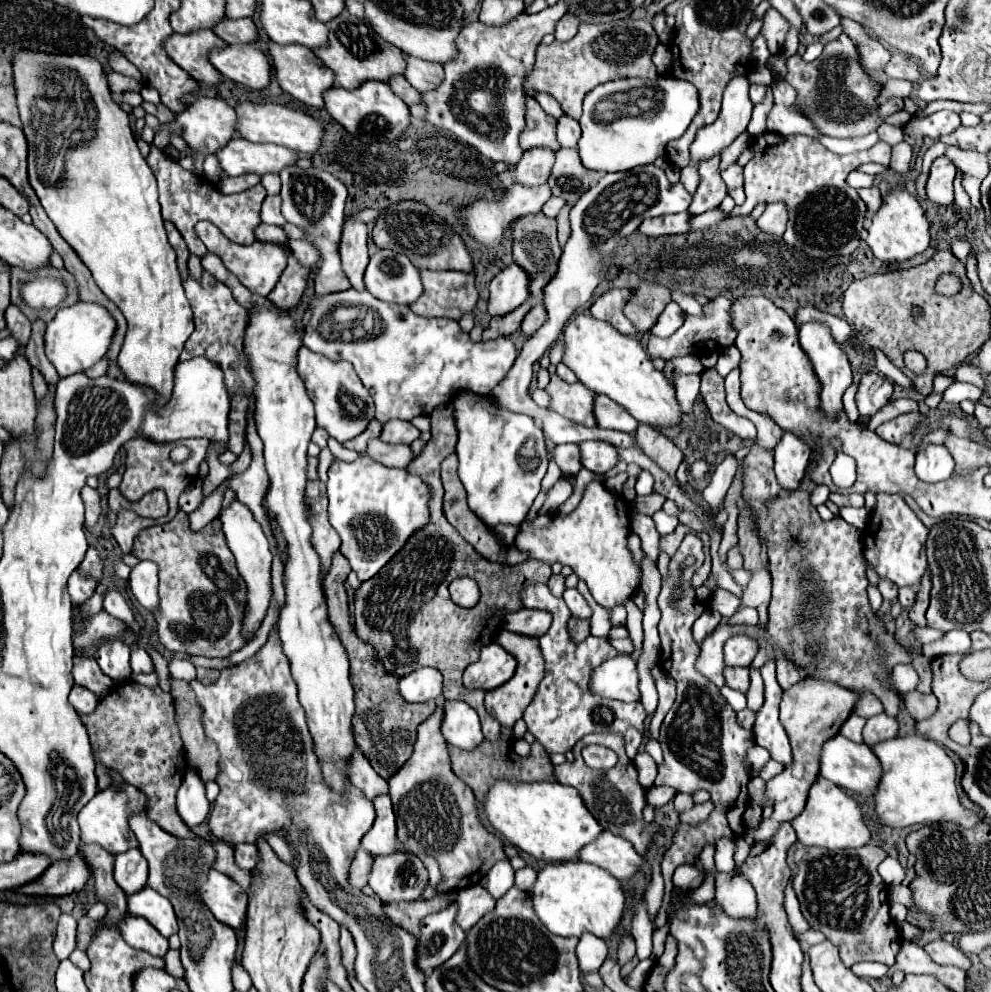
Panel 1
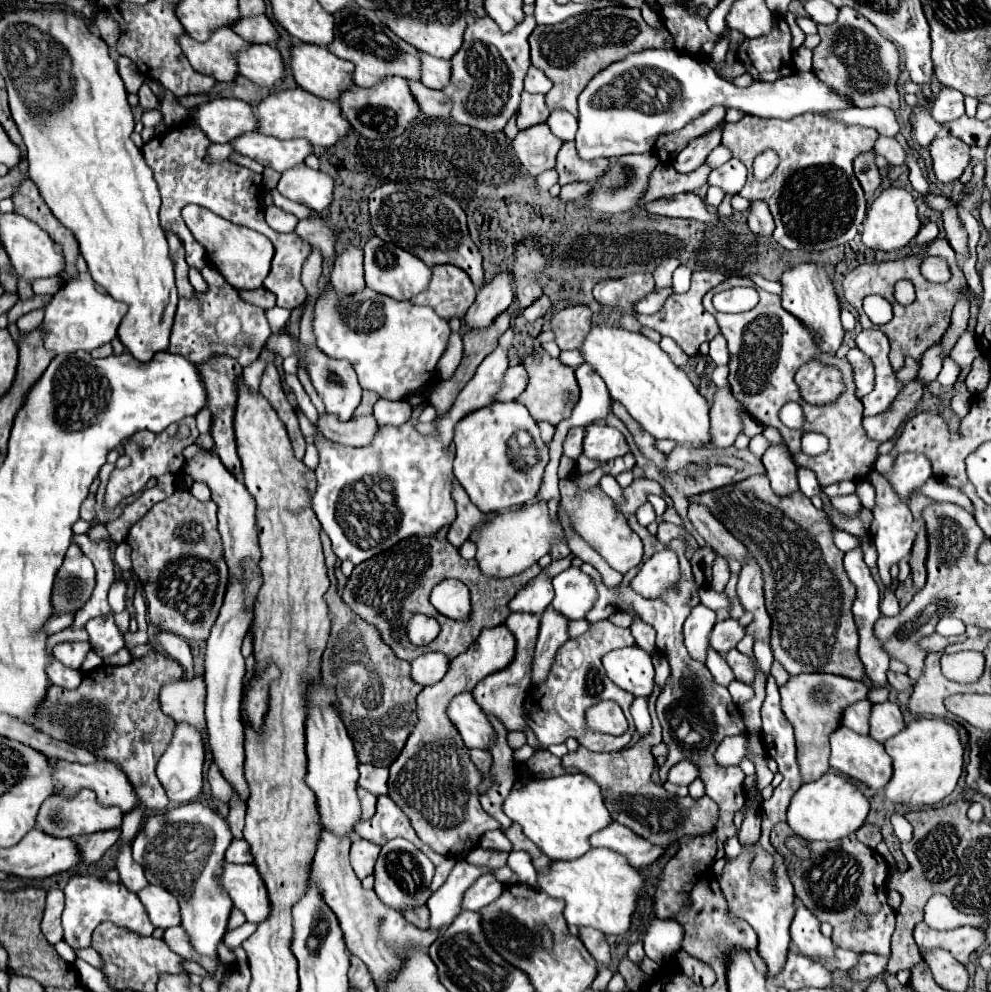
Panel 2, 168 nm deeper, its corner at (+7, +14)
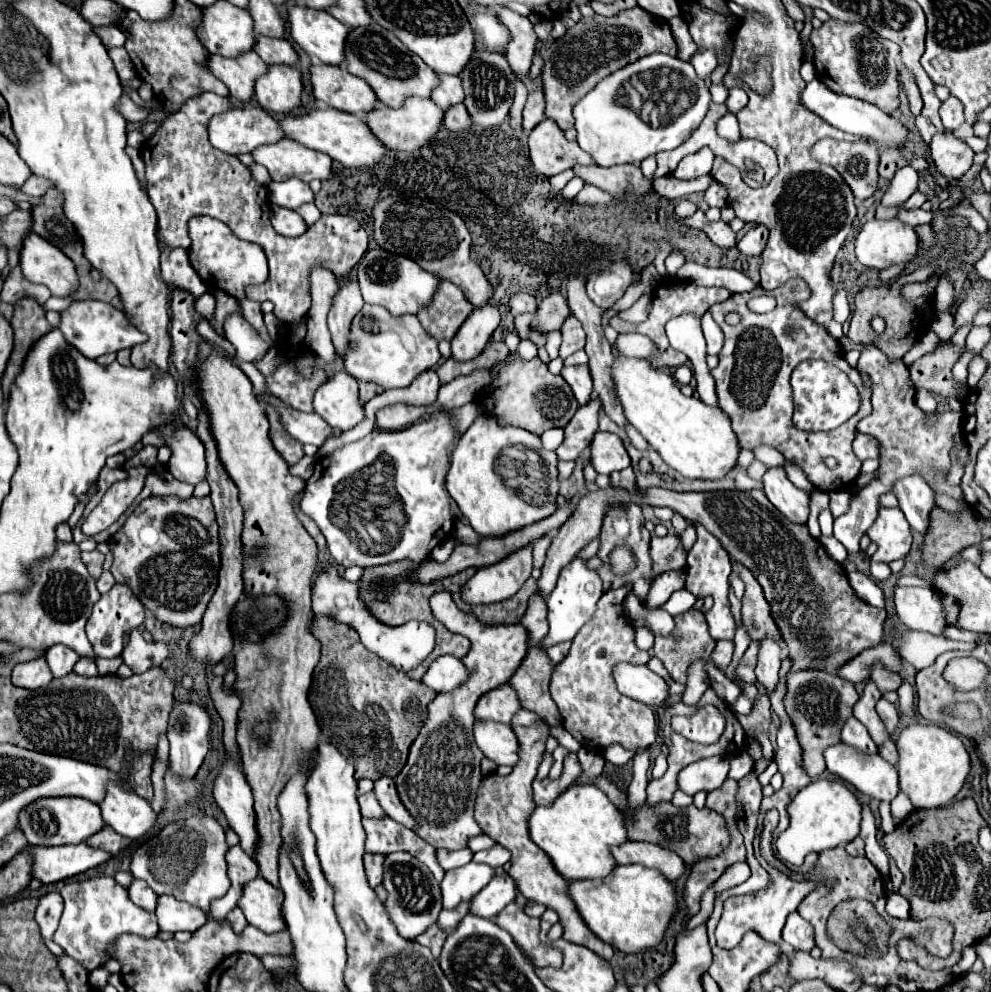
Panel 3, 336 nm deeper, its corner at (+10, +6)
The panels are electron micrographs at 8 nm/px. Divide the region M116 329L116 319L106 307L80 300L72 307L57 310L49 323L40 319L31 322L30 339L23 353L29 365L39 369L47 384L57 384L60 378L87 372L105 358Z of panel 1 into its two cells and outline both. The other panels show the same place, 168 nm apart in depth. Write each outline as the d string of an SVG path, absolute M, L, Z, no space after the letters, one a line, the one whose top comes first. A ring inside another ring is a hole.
M78 301L72 307L64 307L47 323L44 342L45 354L61 377L87 372L95 363L107 356L117 329L116 319L100 303Z
M37 319L31 322L31 334L27 345L23 349L29 365L36 367L44 376L47 384L57 384L60 376L45 354L44 334L47 323Z

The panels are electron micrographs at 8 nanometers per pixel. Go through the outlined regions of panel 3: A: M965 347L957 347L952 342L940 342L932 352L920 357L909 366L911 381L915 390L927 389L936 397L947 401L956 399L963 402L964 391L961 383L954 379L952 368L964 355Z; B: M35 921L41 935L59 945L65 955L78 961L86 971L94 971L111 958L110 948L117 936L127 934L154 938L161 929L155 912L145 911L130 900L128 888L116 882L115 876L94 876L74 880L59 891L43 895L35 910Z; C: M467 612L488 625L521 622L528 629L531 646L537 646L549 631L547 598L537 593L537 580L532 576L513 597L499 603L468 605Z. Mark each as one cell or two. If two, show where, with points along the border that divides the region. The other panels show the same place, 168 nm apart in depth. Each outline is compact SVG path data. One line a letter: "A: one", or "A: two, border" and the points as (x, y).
A: one
B: two, border (59, 891), (64, 905), (57, 927), (51, 938)
C: two, border (536, 593), (527, 601), (521, 621)

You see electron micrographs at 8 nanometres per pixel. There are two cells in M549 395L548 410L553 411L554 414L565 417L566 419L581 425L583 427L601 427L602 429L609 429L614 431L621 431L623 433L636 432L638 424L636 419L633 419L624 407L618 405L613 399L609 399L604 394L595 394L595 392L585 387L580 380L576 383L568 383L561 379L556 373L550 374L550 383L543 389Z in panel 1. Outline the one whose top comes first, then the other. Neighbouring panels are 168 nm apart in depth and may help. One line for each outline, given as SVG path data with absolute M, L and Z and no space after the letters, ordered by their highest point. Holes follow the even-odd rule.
M556 373L550 374L550 383L543 389L549 395L548 410L583 427L596 426L593 414L595 392L580 380L568 383Z
M595 394L593 414L596 426L602 429L633 434L638 428L636 419L633 419L624 407L604 394Z

